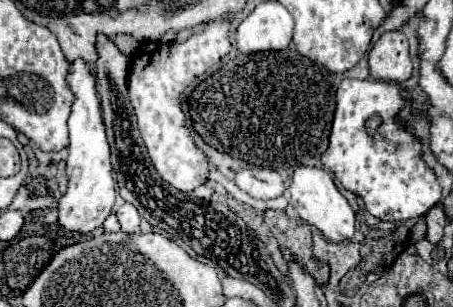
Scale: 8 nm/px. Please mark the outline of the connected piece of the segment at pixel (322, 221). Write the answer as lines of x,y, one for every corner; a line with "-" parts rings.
298,167
292,177
290,199
292,199
292,207
296,209
300,219
308,225
314,225
328,241
342,243
342,241
350,241
354,237
354,231
356,231
354,211
348,205
348,201
342,197
342,193
336,189
328,171
324,171
320,167

